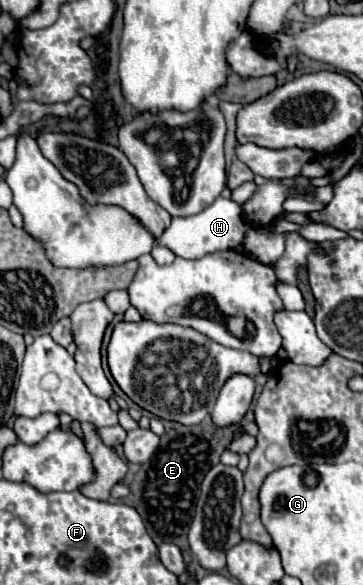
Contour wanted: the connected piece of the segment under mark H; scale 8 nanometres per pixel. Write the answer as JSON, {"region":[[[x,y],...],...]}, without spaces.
{"region":[[[219,197],[219,199],[215,199],[215,203],[211,207],[207,207],[199,215],[173,217],[171,225],[165,229],[165,233],[161,233],[161,237],[157,237],[157,245],[167,247],[169,251],[173,251],[177,257],[183,257],[183,259],[201,259],[209,253],[235,249],[243,241],[247,229],[251,229],[251,225],[243,219],[241,205],[237,205],[231,199]]]}

